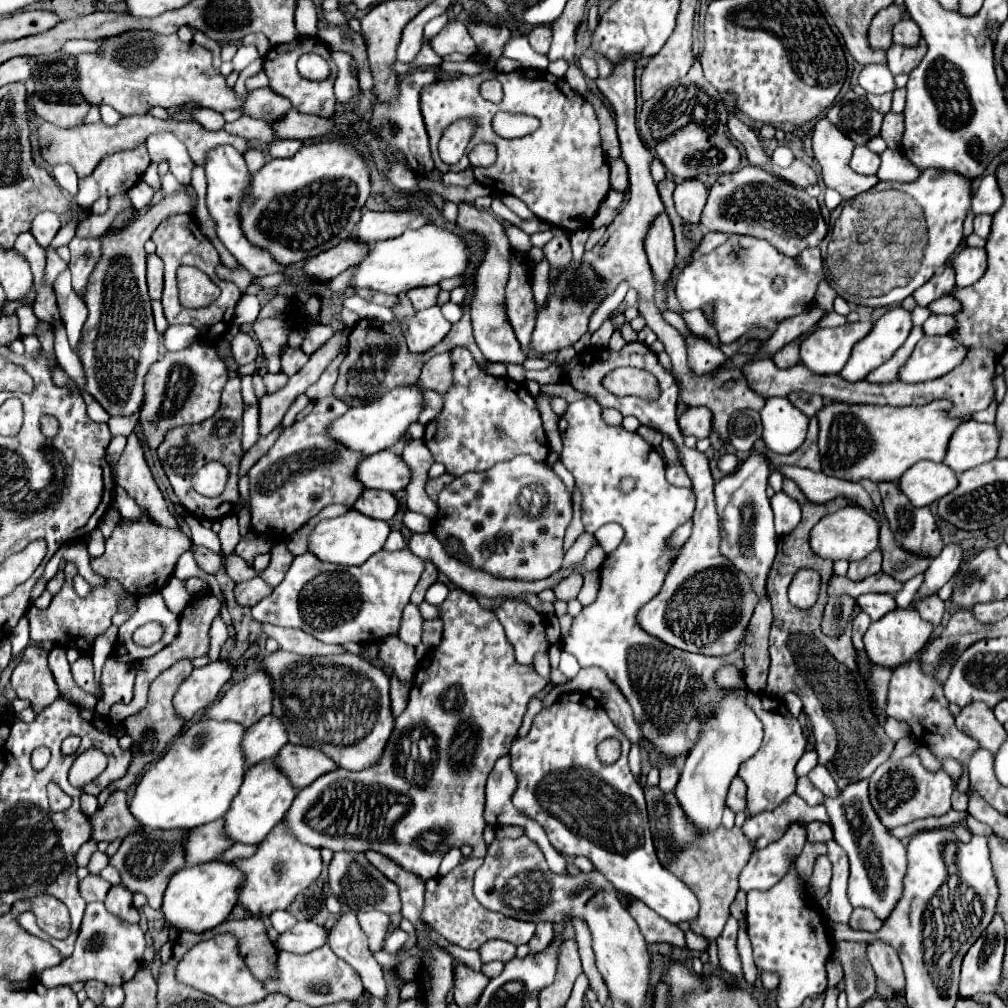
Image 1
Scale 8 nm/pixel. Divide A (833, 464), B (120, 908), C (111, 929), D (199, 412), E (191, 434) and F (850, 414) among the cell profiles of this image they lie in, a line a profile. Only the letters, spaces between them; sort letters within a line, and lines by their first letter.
A F
B
C
D
E

